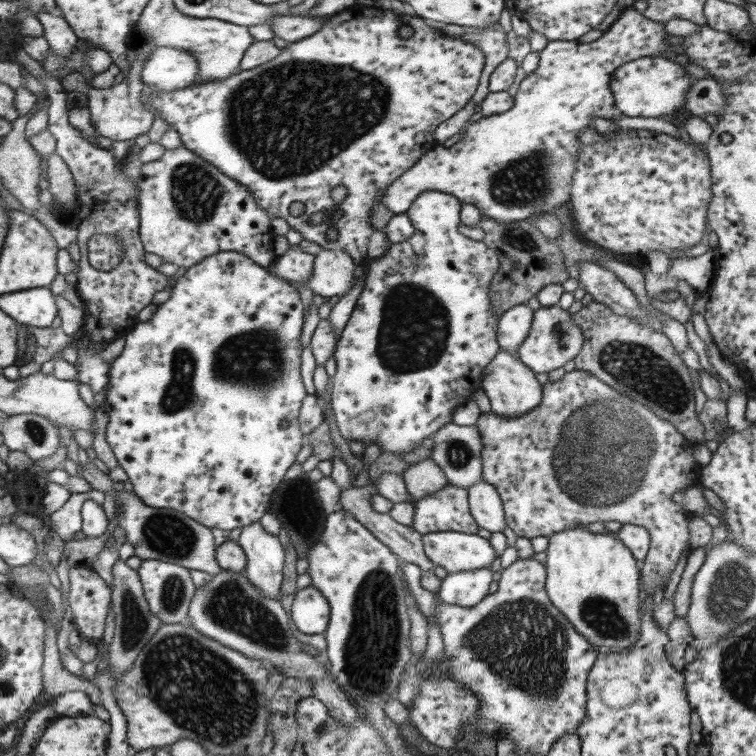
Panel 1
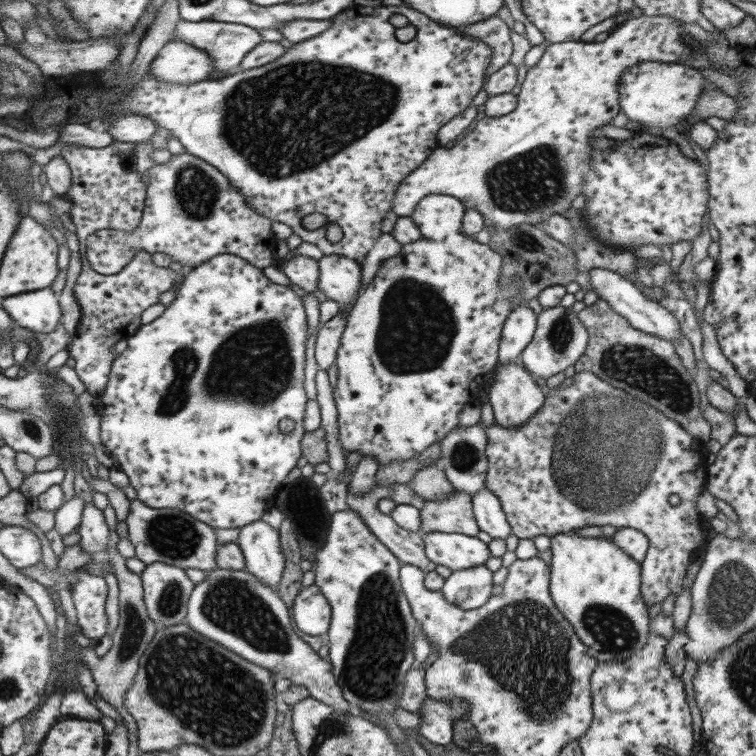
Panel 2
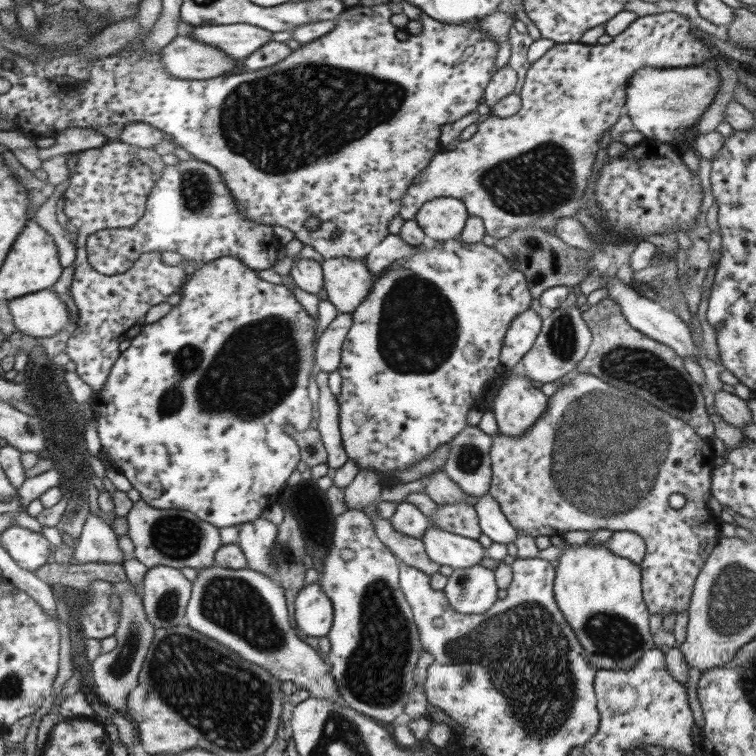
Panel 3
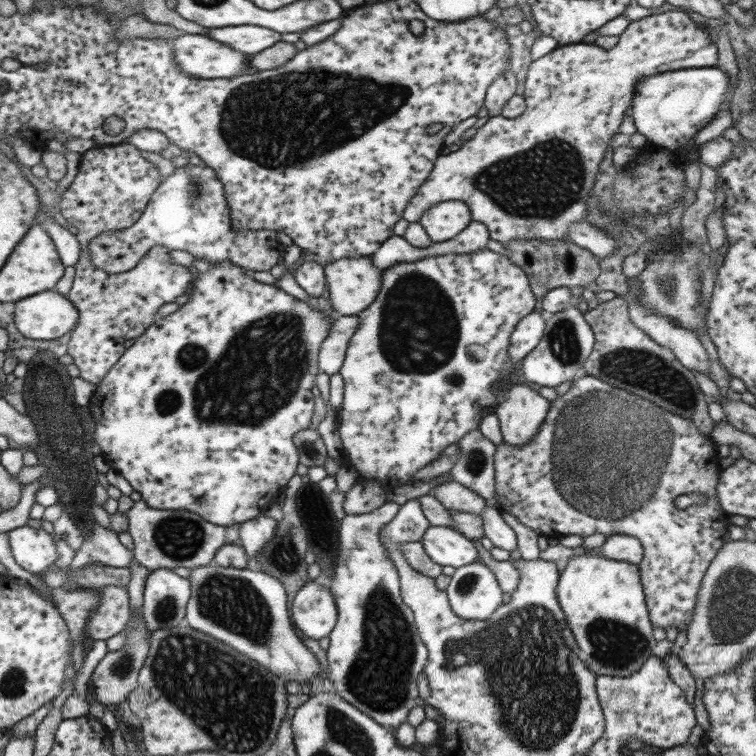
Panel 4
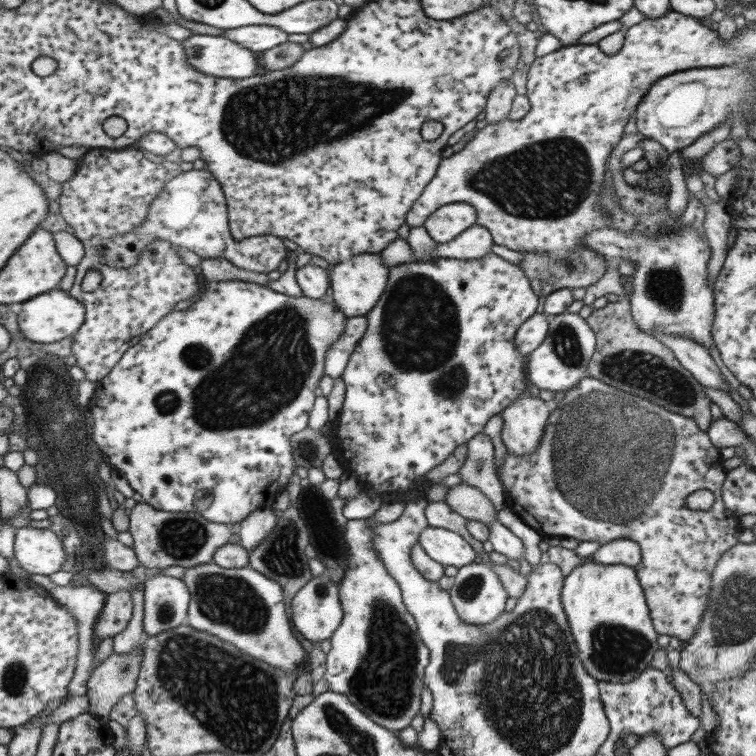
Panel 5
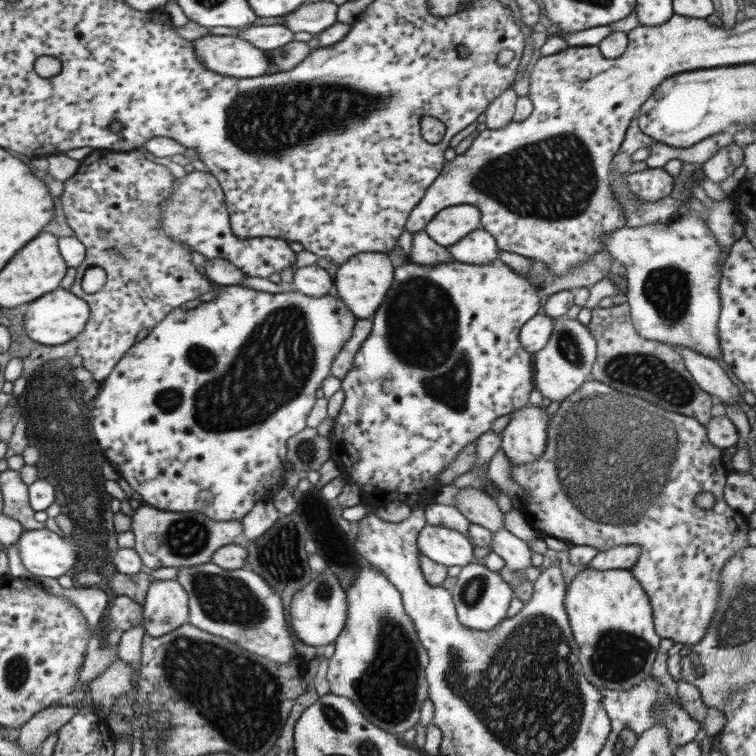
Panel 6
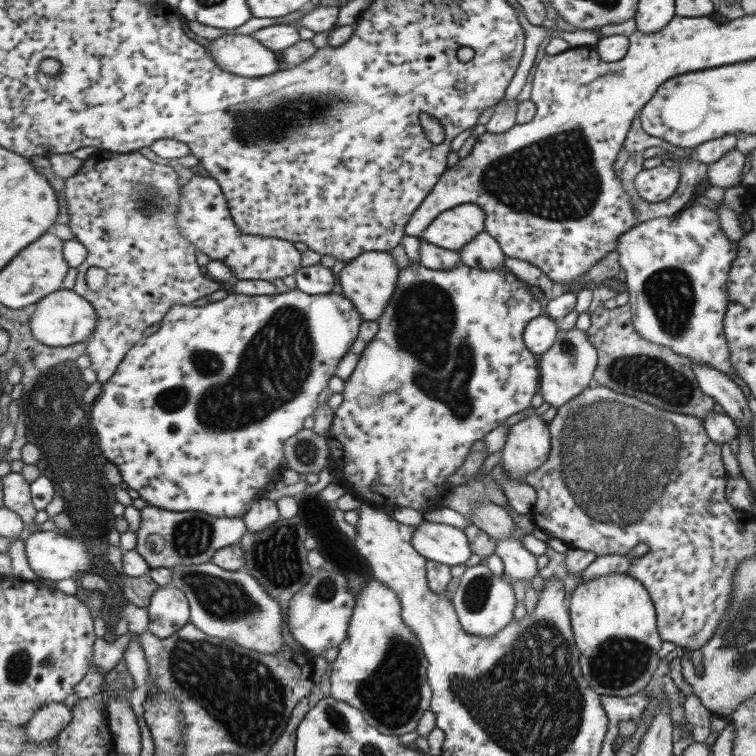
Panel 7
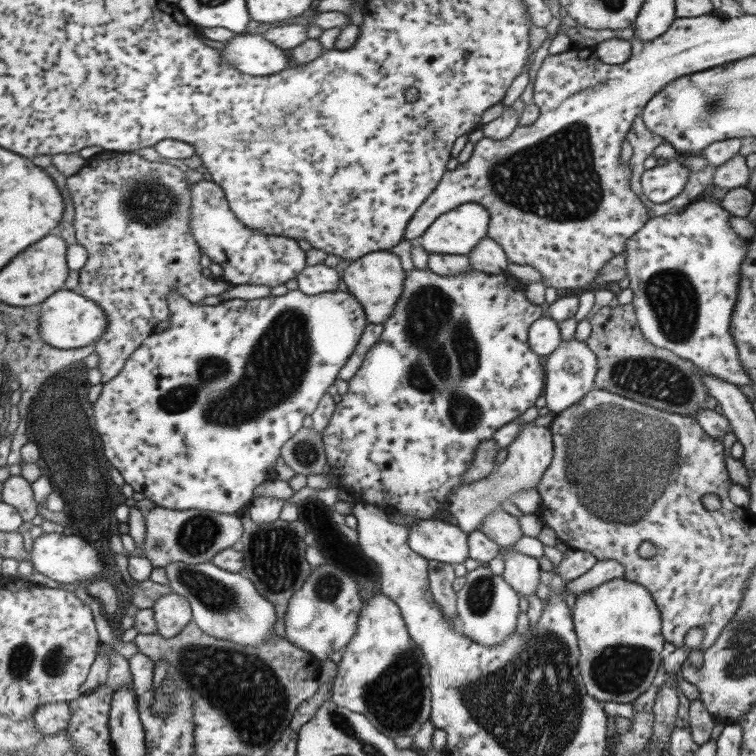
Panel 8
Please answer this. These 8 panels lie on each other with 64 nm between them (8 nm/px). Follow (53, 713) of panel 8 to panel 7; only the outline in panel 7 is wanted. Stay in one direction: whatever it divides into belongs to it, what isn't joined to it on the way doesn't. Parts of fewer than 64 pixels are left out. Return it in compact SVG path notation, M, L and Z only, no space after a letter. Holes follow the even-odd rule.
M52 702L33 713L25 724L27 742L38 744L53 739L70 721L72 712L63 703Z

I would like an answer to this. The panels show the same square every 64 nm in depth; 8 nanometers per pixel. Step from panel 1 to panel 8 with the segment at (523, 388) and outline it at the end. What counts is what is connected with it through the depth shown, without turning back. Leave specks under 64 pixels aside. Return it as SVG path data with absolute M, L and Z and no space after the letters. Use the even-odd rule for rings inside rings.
M531 422L525 424L514 442L507 447L507 458L481 480L462 484L449 494L447 511L456 518L457 527L463 534L469 534L473 530L479 530L483 518L487 518L491 512L501 509L501 502L510 500L513 494L523 490L536 490L541 476L549 466L552 459L552 438L548 427L533 426Z

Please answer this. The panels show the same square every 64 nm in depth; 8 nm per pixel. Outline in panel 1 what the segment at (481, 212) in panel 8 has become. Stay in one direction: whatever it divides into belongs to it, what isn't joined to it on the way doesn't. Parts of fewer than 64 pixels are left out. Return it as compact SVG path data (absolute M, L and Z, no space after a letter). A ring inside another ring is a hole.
M437 190L421 192L407 209L411 226L423 234L457 229L461 202Z

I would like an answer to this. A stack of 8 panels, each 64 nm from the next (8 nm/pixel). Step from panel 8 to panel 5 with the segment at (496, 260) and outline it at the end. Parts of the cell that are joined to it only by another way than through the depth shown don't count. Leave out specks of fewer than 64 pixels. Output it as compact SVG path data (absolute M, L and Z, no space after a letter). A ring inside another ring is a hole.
M473 224L467 230L463 230L459 236L445 244L437 243L437 248L433 250L433 258L457 258L459 260L475 260L483 258L485 254L491 252L491 245L494 244L491 235L486 228Z

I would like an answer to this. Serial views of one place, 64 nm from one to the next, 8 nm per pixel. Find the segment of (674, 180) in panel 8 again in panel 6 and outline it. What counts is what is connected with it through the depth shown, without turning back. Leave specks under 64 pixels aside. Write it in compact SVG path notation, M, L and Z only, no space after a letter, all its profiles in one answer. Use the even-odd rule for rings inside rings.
M663 167L646 168L627 174L627 187L641 200L655 202L669 195L674 179Z

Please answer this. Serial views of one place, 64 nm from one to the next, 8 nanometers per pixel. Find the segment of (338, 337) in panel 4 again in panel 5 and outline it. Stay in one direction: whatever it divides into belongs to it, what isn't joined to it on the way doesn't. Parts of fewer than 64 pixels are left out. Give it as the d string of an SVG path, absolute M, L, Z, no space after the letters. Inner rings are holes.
M363 316L348 318L342 336L332 345L325 356L324 376L331 377L333 380L342 376L347 360L351 357L357 342L364 336L366 329L367 322Z

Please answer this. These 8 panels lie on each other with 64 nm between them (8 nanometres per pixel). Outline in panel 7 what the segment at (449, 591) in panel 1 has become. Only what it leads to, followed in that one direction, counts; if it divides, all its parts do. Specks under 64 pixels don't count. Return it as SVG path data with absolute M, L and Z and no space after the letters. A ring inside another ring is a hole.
M480 562L471 567L465 567L460 576L459 586L449 596L456 612L460 627L473 636L493 636L503 630L513 619L515 597L513 588L499 575L492 574L484 563Z

